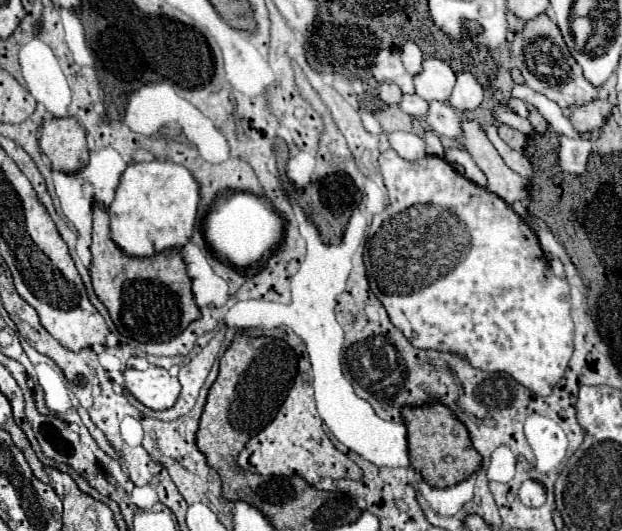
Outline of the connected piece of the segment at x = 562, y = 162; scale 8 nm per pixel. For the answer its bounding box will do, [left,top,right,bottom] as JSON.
[559,137,593,175]

